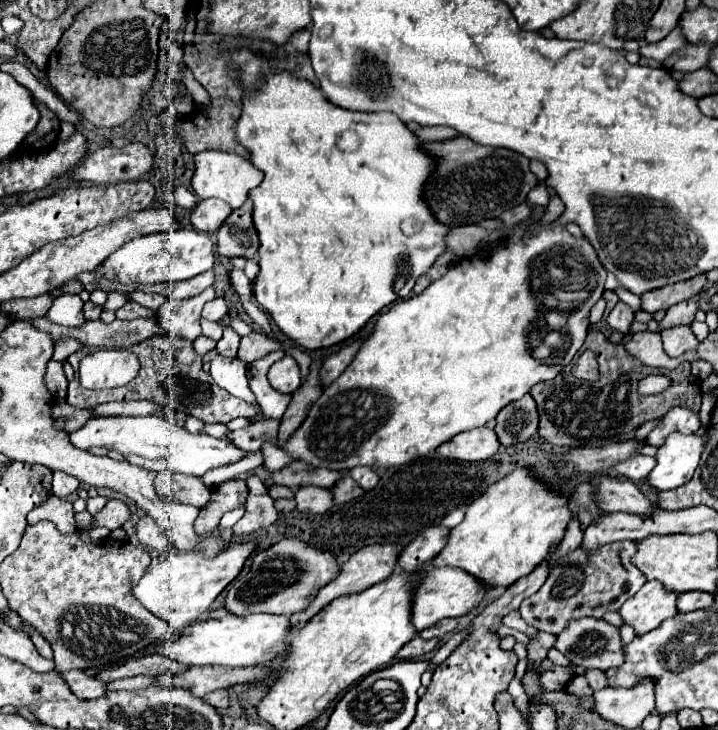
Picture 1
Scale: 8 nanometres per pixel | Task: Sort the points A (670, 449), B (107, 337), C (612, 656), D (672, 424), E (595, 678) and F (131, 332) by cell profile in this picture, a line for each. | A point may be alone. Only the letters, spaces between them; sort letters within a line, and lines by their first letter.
A
B F
C
D
E

